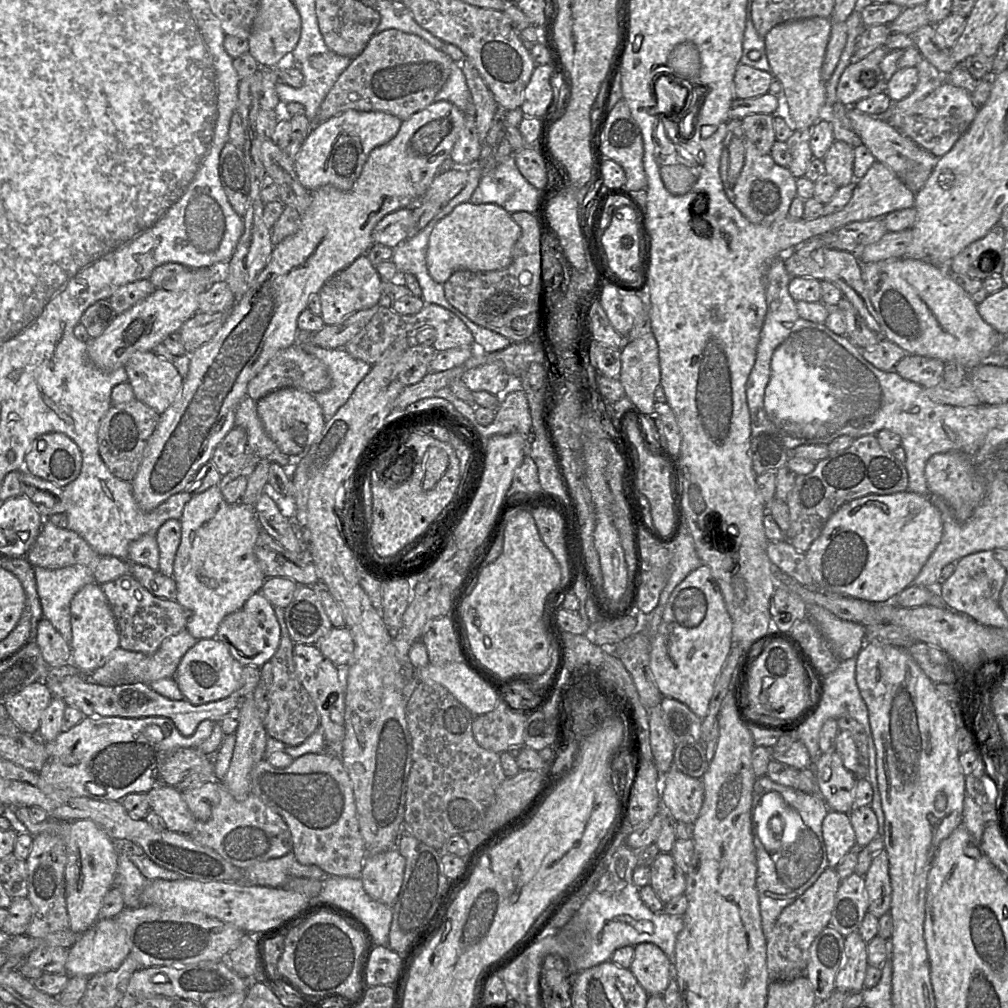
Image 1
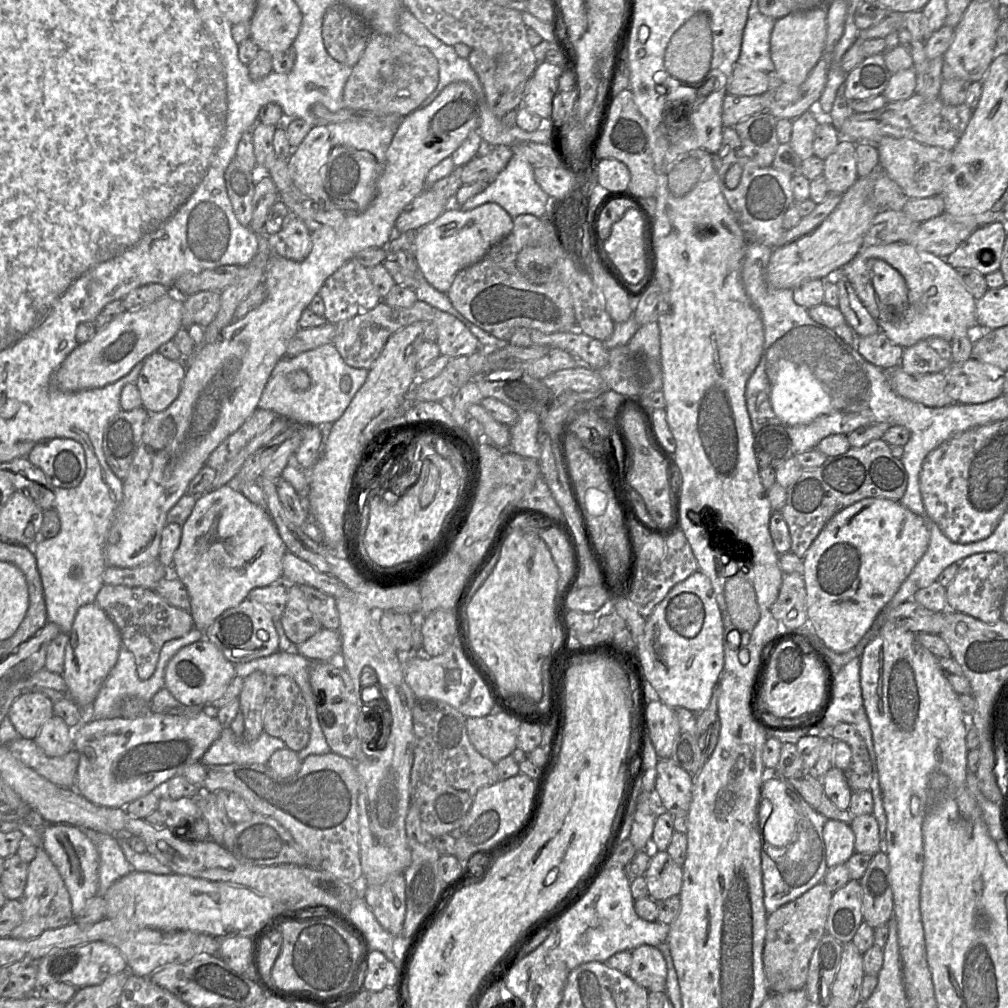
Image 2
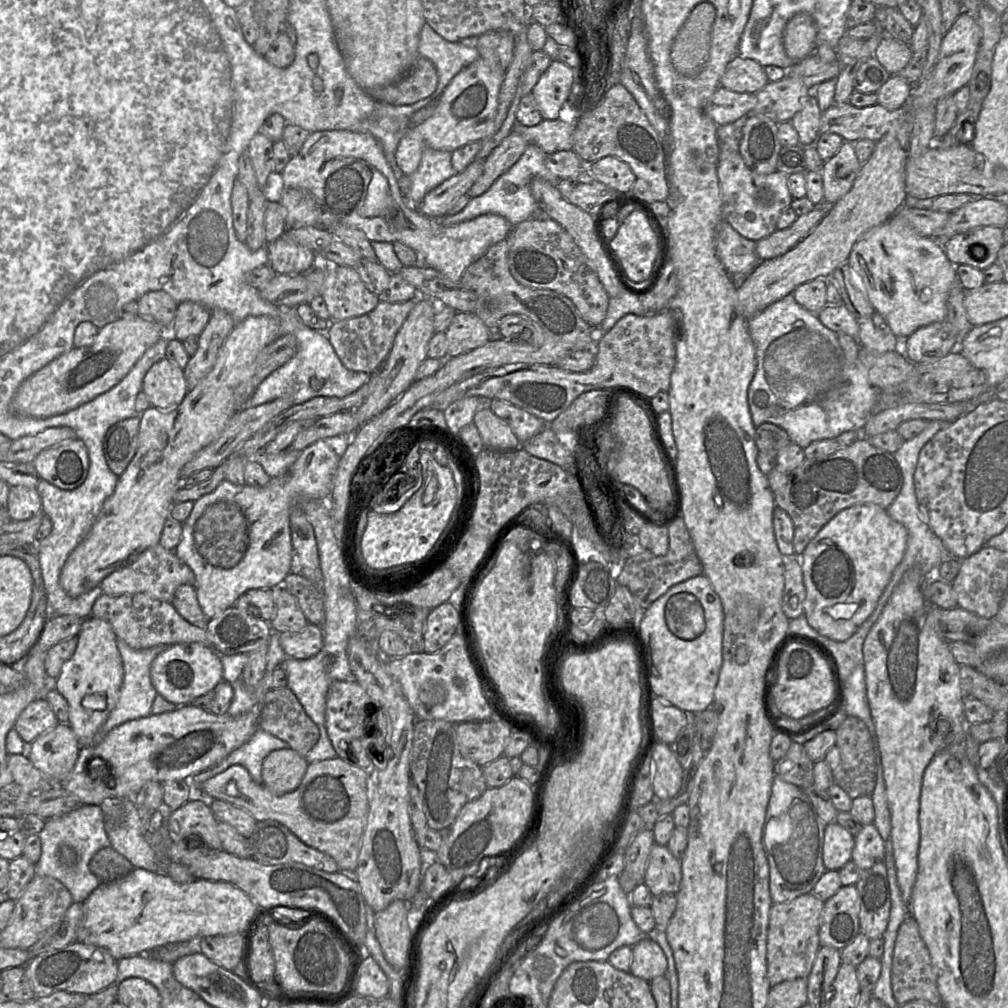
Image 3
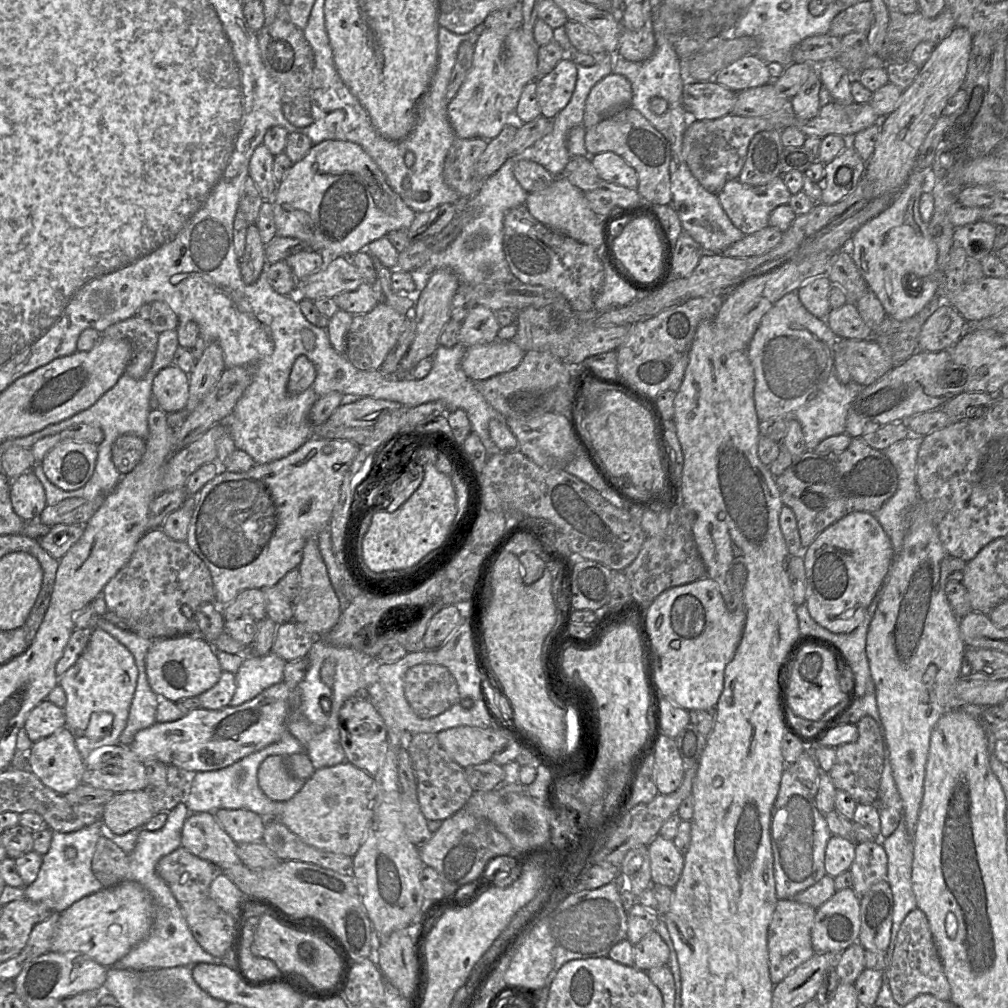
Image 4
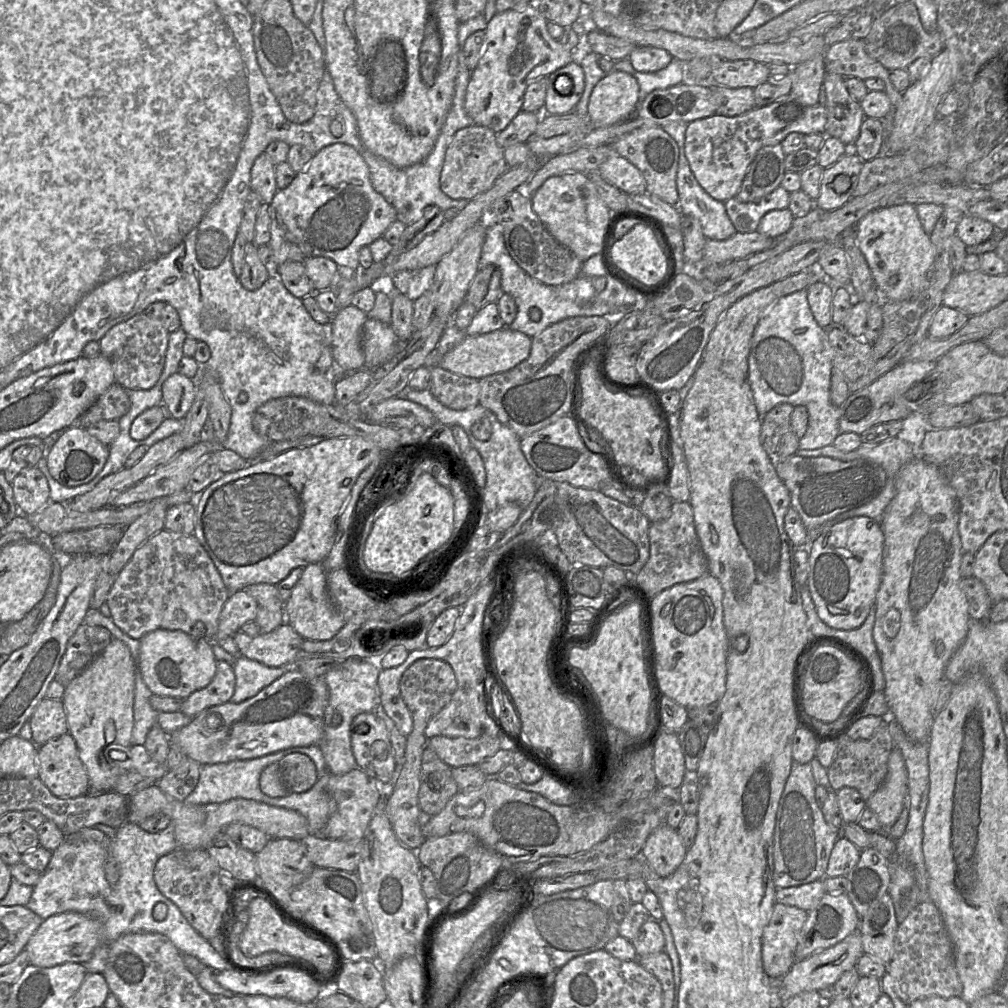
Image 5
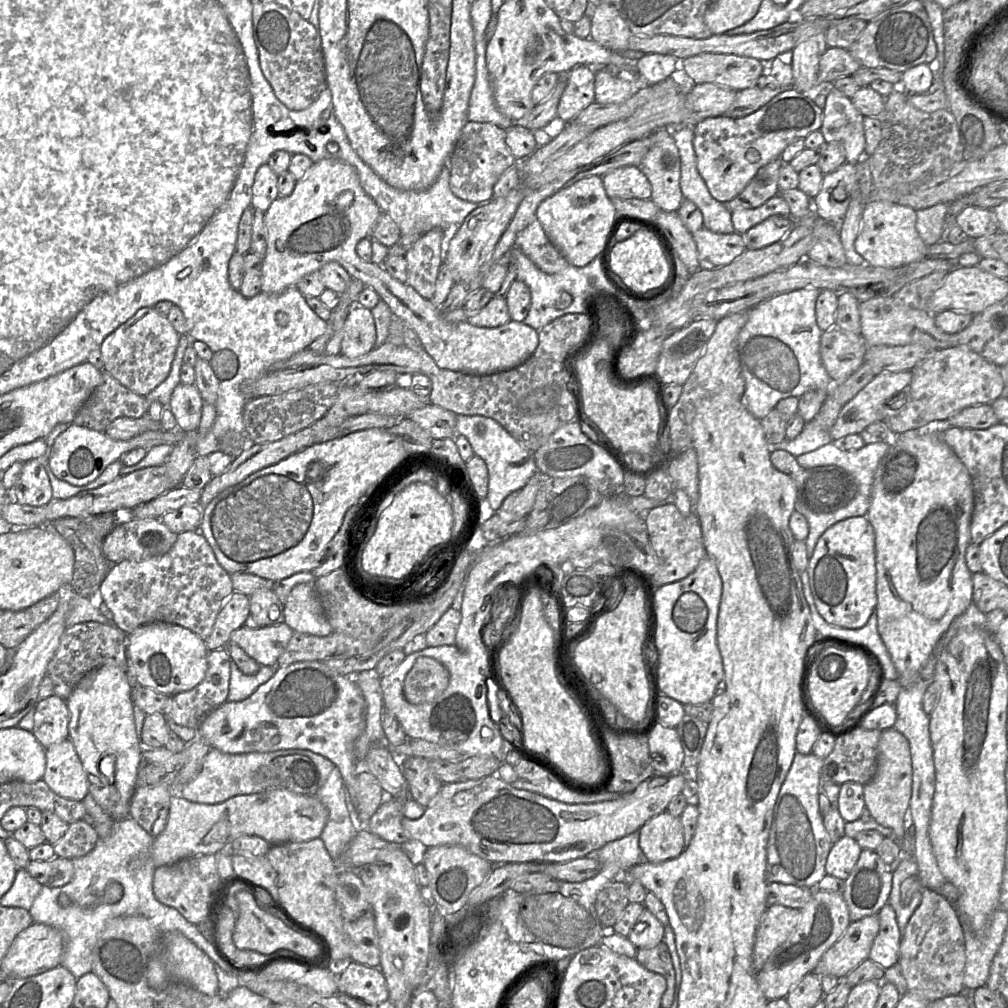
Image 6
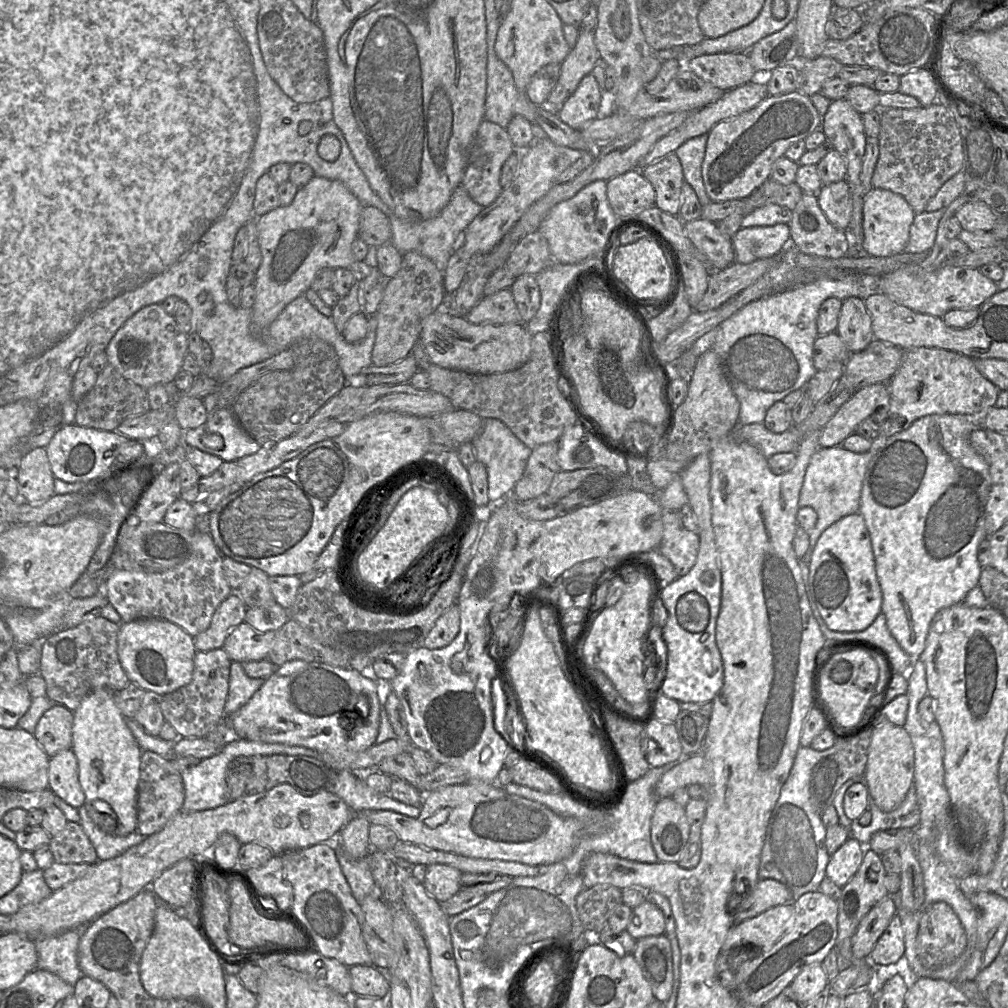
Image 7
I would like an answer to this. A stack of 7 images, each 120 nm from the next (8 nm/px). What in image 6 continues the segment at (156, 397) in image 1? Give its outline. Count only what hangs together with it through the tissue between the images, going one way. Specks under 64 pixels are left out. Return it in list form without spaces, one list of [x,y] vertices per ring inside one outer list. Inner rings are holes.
[[[179,383],[173,390],[168,408],[174,415],[177,428],[189,432],[197,430],[203,399],[194,384]]]

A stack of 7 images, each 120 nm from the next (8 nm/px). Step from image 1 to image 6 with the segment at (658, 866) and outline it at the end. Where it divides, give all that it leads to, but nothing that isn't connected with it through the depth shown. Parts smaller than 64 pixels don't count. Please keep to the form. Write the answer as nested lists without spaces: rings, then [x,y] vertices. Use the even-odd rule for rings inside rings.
[[[667,811],[652,817],[638,832],[639,847],[648,862],[659,863],[677,858],[685,849],[680,817]]]

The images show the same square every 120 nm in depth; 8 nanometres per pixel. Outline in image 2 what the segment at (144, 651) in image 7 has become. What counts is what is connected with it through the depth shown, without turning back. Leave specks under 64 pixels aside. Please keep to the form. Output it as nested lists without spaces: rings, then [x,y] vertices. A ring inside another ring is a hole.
[[[206,638],[181,648],[168,662],[165,684],[183,706],[202,706],[220,697],[236,676],[235,665]]]

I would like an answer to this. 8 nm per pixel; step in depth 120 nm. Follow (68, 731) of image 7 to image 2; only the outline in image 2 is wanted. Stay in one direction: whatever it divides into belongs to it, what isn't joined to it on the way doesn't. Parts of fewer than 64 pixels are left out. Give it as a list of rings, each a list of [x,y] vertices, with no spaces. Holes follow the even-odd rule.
[[[23,692],[11,705],[8,717],[22,738],[35,739],[41,727],[54,715],[54,702],[38,692]]]

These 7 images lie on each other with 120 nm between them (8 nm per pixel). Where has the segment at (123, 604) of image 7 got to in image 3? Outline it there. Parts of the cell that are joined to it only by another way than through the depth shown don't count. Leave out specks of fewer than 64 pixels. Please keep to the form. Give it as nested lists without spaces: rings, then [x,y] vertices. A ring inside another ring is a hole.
[[[159,544],[146,549],[132,564],[106,576],[100,586],[109,596],[145,593],[156,599],[172,602],[176,589],[183,585],[194,585],[195,576],[191,568],[175,553]]]

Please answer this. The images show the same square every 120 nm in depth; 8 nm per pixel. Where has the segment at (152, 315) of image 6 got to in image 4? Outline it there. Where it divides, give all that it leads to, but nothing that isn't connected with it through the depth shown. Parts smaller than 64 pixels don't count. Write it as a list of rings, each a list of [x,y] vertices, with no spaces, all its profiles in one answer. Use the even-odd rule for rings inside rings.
[[[131,317],[107,327],[103,336],[129,340],[132,357],[125,373],[134,378],[143,378],[150,370],[158,343],[158,334],[149,320]]]

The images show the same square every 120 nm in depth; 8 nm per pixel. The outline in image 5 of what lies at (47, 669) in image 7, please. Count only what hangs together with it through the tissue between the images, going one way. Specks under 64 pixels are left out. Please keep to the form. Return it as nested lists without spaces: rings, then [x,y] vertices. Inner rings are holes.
[[[82,623],[67,643],[55,679],[66,687],[102,653],[112,638],[105,627]]]

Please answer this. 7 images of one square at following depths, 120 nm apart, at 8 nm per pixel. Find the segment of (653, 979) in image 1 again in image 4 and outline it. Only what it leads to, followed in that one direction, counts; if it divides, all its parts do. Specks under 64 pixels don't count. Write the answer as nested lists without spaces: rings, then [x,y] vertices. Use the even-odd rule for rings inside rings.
[[[651,931],[633,944],[633,966],[642,971],[668,965],[669,948],[657,933]]]

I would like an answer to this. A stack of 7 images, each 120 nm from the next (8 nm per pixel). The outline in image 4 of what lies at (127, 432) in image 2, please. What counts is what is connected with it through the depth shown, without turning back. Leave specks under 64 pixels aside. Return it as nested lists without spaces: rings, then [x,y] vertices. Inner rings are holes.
[[[123,434],[112,444],[112,461],[121,473],[126,475],[140,462],[145,452],[145,440],[133,434]]]

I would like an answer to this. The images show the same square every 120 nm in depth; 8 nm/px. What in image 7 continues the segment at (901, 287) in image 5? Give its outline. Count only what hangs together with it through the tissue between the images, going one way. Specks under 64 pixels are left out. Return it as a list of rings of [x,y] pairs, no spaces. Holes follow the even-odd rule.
[[[872,188],[864,197],[862,254],[888,257],[904,252],[915,215],[901,195],[886,189]]]

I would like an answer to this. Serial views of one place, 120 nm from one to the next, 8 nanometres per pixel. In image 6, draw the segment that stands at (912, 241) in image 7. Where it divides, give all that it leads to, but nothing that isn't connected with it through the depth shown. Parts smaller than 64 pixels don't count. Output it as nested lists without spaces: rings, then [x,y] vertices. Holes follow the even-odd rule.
[[[937,204],[916,211],[916,229],[926,246],[941,241],[943,228],[947,219],[948,204]]]

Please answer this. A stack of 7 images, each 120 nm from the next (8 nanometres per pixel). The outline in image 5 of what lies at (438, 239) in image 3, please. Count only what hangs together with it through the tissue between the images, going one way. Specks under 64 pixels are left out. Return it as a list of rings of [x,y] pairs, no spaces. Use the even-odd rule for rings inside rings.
[[[337,143],[323,147],[316,154],[314,154],[307,165],[307,167],[296,173],[293,181],[284,189],[278,189],[274,195],[270,205],[270,241],[269,246],[273,253],[273,267],[287,262],[297,261],[304,262],[311,257],[326,257],[334,261],[344,271],[354,271],[360,267],[359,265],[359,250],[363,246],[368,246],[376,239],[380,238],[386,229],[397,219],[397,212],[395,208],[386,201],[386,199],[379,194],[372,186],[370,181],[370,172],[368,165],[364,158],[359,154],[355,148],[348,144]]]

